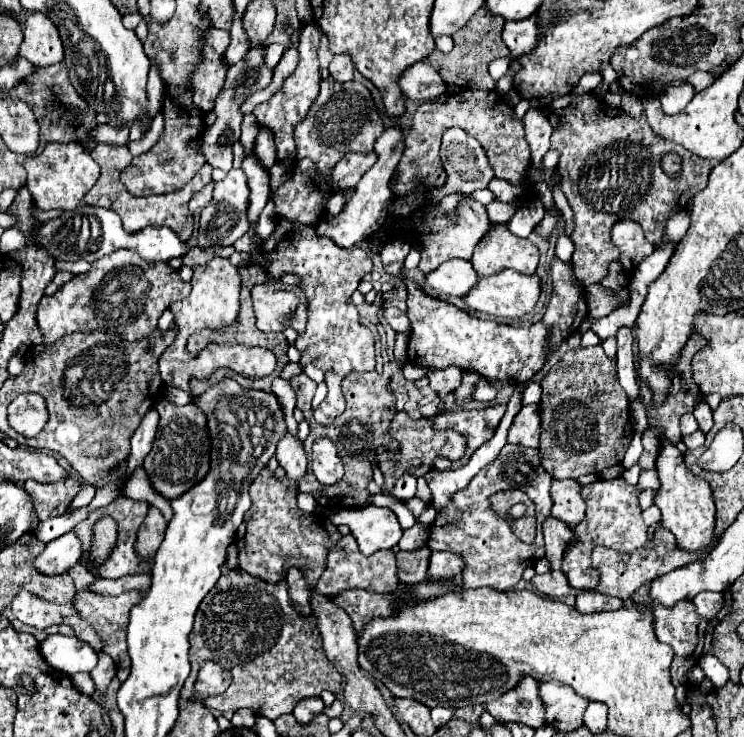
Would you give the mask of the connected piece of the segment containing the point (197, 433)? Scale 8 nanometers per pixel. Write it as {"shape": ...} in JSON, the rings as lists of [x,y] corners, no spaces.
{"shape":[[[159,400],[155,408],[161,414],[161,420],[153,448],[143,462],[143,470],[147,470],[153,488],[163,498],[173,500],[209,472],[209,432],[205,426],[205,416],[195,404],[175,406],[167,400]]]}

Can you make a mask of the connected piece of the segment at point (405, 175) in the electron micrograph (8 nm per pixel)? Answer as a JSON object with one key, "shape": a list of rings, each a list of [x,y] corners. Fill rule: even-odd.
{"shape":[[[463,90],[457,94],[443,94],[435,102],[423,102],[413,116],[413,124],[405,134],[405,152],[397,166],[395,194],[411,192],[417,180],[423,180],[429,186],[445,184],[445,172],[439,158],[441,134],[445,128],[461,126],[469,136],[477,138],[489,158],[489,164],[497,178],[503,178],[512,184],[525,184],[529,187],[527,167],[529,165],[529,144],[521,120],[513,120],[513,108],[497,92],[487,90]]]}

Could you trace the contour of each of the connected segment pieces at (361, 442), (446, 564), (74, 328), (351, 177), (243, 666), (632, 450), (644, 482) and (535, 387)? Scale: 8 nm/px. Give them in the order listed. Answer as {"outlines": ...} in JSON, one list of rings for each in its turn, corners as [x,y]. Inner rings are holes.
{"outlines":[[[[396,333],[395,347],[394,347],[394,360],[387,363],[381,374],[379,372],[351,372],[343,378],[341,389],[343,396],[345,396],[345,402],[347,402],[347,410],[327,428],[327,426],[321,426],[313,420],[313,410],[311,410],[311,400],[315,396],[315,382],[305,374],[297,374],[295,378],[291,378],[291,388],[295,390],[297,394],[297,408],[305,414],[305,420],[309,422],[311,426],[311,434],[307,436],[307,440],[303,442],[303,448],[305,448],[305,454],[309,456],[311,454],[311,444],[315,442],[315,438],[319,436],[327,436],[335,442],[337,446],[337,452],[339,452],[339,458],[343,460],[343,466],[345,466],[345,476],[333,484],[333,486],[321,486],[319,482],[313,480],[313,472],[307,472],[307,476],[299,482],[299,490],[301,492],[309,492],[309,494],[315,494],[315,492],[325,492],[325,496],[329,496],[331,504],[333,506],[339,506],[339,508],[357,508],[357,506],[363,506],[365,500],[367,500],[367,492],[365,492],[365,486],[367,482],[373,478],[373,468],[369,466],[369,462],[365,460],[365,454],[369,450],[377,450],[377,448],[383,448],[383,450],[393,450],[397,452],[399,450],[399,442],[395,438],[391,438],[389,434],[389,422],[393,418],[393,414],[397,412],[395,410],[395,394],[391,392],[389,388],[389,381],[394,373],[402,369],[405,363],[408,361],[407,357],[408,348],[408,336],[403,333]]],[[[431,550],[429,554],[429,568],[427,568],[427,576],[429,578],[453,578],[455,574],[461,572],[461,558],[453,552],[437,552]]],[[[117,250],[109,258],[93,262],[89,272],[73,276],[53,296],[43,296],[37,306],[37,328],[45,344],[53,344],[65,334],[93,330],[137,342],[149,336],[169,304],[189,296],[189,290],[191,284],[183,282],[177,270],[165,262],[145,262],[131,250]]],[[[349,152],[345,154],[337,166],[333,168],[333,178],[337,180],[339,188],[351,188],[359,182],[359,178],[375,164],[375,152],[371,154],[357,154]]],[[[243,570],[223,572],[217,586],[203,598],[203,602],[195,614],[189,660],[191,660],[191,674],[183,684],[181,698],[191,698],[193,684],[197,680],[197,672],[203,662],[213,660],[231,672],[233,682],[231,682],[229,690],[225,694],[209,696],[205,700],[207,708],[217,710],[217,712],[235,712],[237,708],[249,708],[255,714],[275,720],[281,714],[289,714],[297,700],[307,698],[307,696],[319,696],[323,690],[331,690],[333,694],[337,694],[343,684],[343,676],[325,656],[315,616],[313,614],[301,616],[295,610],[295,606],[289,598],[287,582],[285,580],[265,582]]],[[[637,433],[633,434],[629,447],[625,453],[623,462],[621,463],[625,469],[631,468],[638,462],[643,451],[641,439],[642,439],[641,434]]],[[[643,470],[641,476],[639,476],[639,484],[637,484],[637,488],[639,488],[639,490],[647,490],[647,488],[657,490],[657,486],[659,486],[657,472],[655,472],[655,470]]],[[[537,382],[529,384],[523,392],[523,398],[521,398],[521,404],[537,404],[541,398],[541,386]]]]}

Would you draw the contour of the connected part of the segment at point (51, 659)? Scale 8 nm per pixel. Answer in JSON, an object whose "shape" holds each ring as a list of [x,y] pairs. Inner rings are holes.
{"shape":[[[51,634],[41,642],[39,652],[51,668],[67,676],[79,672],[91,672],[97,666],[95,650],[75,636]]]}

